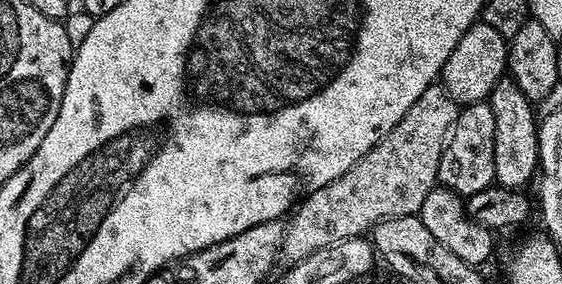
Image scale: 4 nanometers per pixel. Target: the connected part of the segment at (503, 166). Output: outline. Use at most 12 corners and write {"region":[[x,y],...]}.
{"region":[[505,75],[493,87],[495,185],[539,171],[536,106]]}

